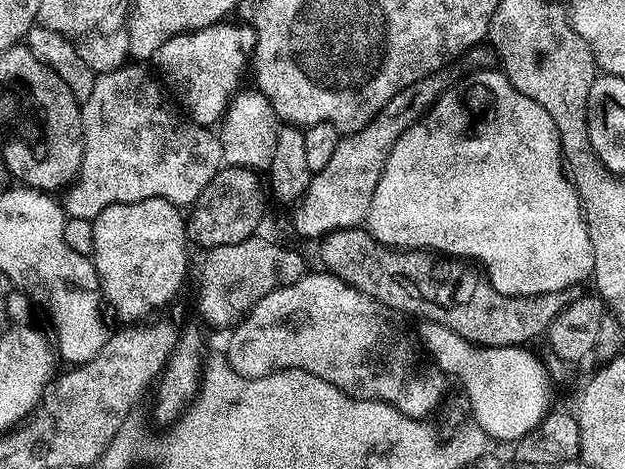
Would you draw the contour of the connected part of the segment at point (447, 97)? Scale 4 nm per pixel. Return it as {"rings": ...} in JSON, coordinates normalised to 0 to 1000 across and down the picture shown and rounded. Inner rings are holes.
{"rings":[[[802,149],[758,154],[754,162],[742,164],[734,179],[722,177],[701,207],[701,215],[666,262],[653,269],[646,286],[640,286],[634,311],[627,311],[627,328],[621,328],[621,345],[614,354],[608,388],[602,388],[602,414],[595,414],[595,439],[589,448],[582,478],[619,529],[686,533],[690,539],[712,542],[720,550],[766,554],[778,569],[774,586],[786,610],[800,627],[814,631],[856,631],[877,627],[883,618],[902,618],[917,606],[942,599],[950,576],[947,516],[941,507],[941,490],[931,463],[931,429],[926,426],[918,399],[912,394],[912,382],[906,377],[906,362],[899,354],[896,286],[890,277],[890,260],[883,260],[877,235],[870,235],[864,217],[851,217],[845,200],[832,200],[832,192],[819,183],[810,156]]]}

